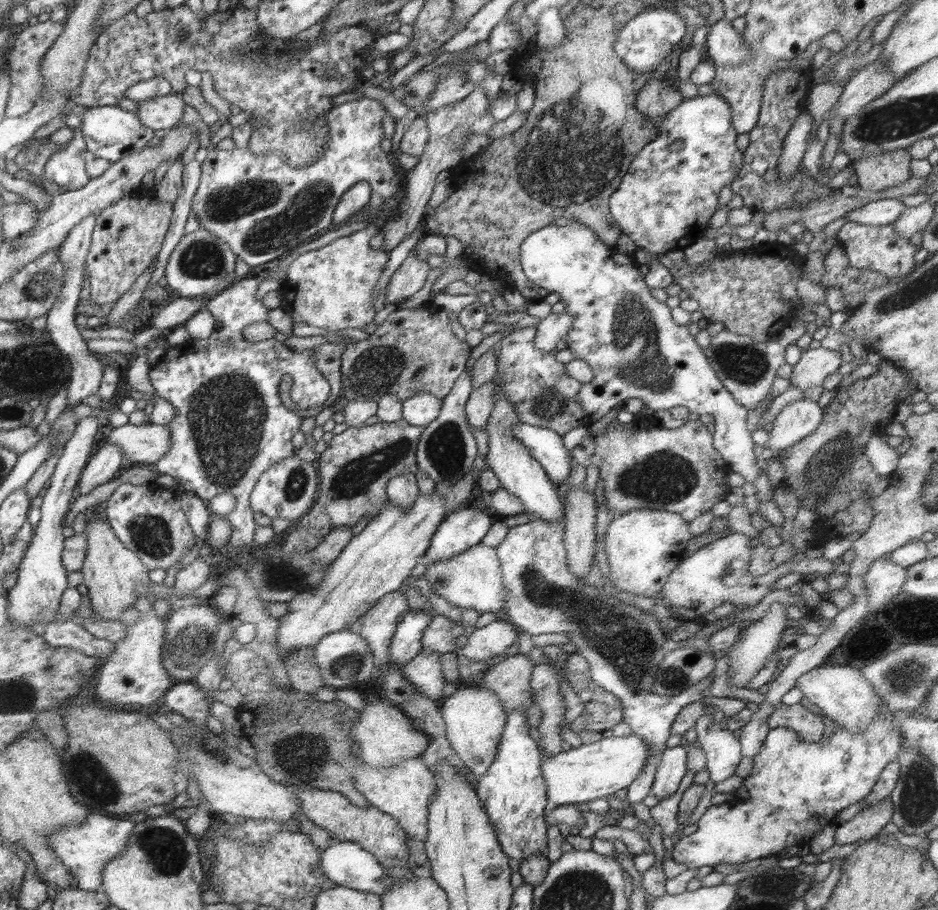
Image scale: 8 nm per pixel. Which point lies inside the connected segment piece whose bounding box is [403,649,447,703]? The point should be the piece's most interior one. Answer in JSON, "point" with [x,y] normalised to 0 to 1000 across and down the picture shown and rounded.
{"point":[453,740]}

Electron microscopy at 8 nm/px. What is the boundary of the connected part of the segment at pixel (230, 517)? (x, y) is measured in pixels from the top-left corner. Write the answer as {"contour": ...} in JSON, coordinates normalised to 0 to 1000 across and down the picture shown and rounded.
{"contour":[[[255,305],[243,316],[228,323],[219,335],[232,354],[225,367],[219,370],[207,368],[199,377],[183,380],[158,408],[160,421],[166,433],[181,442],[188,451],[188,458],[177,466],[181,473],[181,495],[164,510],[164,519],[184,523],[198,541],[206,541],[221,554],[237,541],[248,543],[252,546],[251,558],[248,563],[237,568],[247,581],[247,589],[242,596],[247,602],[269,598],[273,582],[268,556],[269,541],[279,521],[288,513],[296,511],[296,508],[316,500],[311,490],[311,479],[319,475],[322,462],[299,442],[296,420],[303,411],[313,416],[310,434],[320,449],[341,447],[349,442],[353,433],[352,422],[336,402],[337,382],[316,386],[292,370],[277,376],[264,376],[259,371],[259,360],[279,354],[286,345],[286,341],[279,336],[279,331],[271,326],[276,311],[277,308],[271,305]]]}

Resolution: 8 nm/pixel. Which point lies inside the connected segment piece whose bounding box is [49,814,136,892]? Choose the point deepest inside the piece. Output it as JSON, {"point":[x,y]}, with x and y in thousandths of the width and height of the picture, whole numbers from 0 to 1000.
{"point":[92,932]}

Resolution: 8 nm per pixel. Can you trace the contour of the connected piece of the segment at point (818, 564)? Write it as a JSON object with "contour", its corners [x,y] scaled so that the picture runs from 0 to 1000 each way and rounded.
{"contour":[[[791,586],[771,587],[770,591],[745,602],[736,613],[728,614],[714,630],[705,648],[706,662],[714,670],[715,677],[725,684],[747,680],[752,673],[761,670],[770,662],[800,669],[821,651],[821,642],[844,626],[855,632],[870,629],[883,632],[890,627],[891,621],[877,611],[867,614],[857,612],[846,621],[832,620],[816,632],[805,634],[799,629],[799,615],[802,611],[800,593],[800,590]]]}

